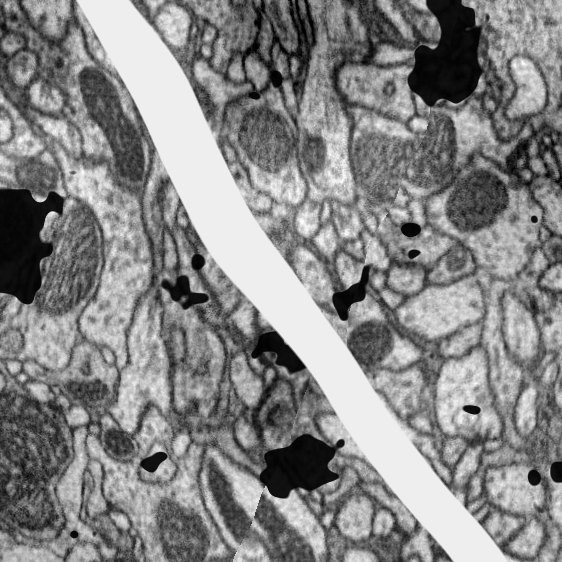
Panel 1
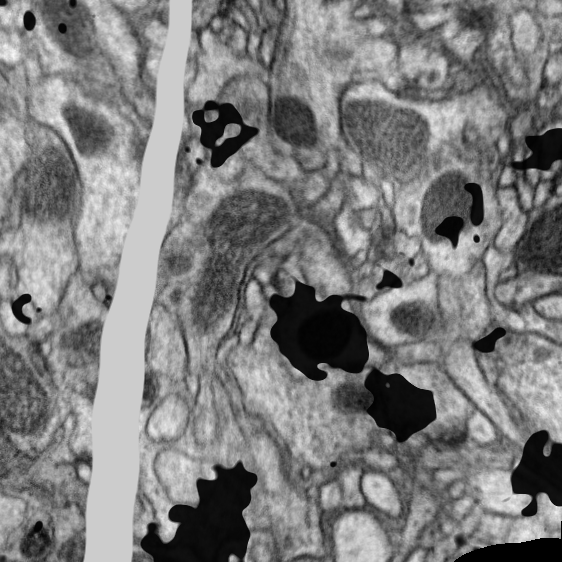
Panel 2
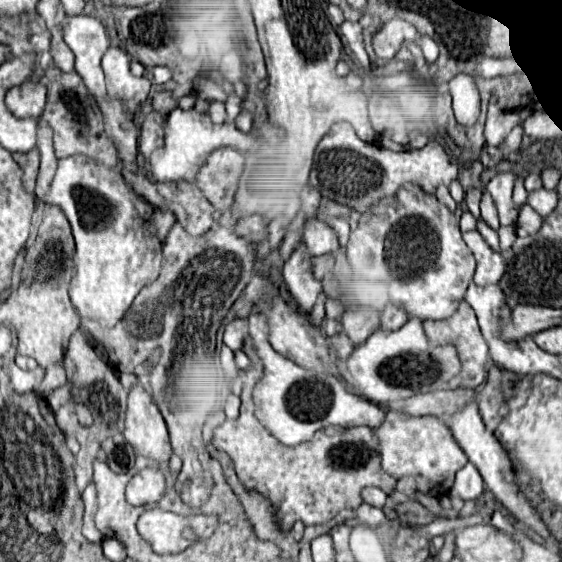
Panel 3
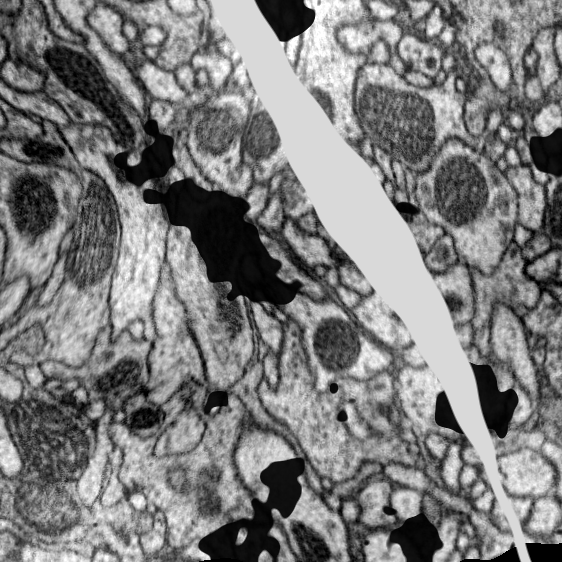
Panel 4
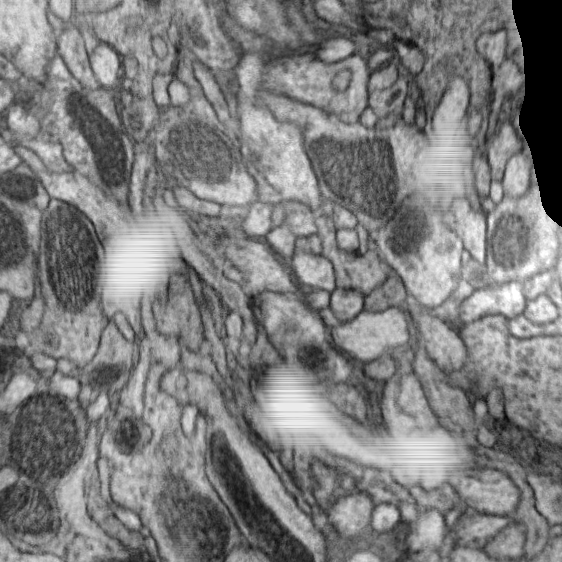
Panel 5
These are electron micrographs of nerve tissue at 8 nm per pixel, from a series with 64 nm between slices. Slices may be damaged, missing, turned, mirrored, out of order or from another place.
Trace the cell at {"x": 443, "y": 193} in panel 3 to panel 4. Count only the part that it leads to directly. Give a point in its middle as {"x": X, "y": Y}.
{"x": 495, "y": 148}

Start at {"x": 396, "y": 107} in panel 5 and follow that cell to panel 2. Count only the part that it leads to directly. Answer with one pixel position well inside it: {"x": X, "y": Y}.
{"x": 426, "y": 69}

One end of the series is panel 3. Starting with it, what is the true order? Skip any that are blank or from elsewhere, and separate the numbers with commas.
3, 2, 4, 1, 5

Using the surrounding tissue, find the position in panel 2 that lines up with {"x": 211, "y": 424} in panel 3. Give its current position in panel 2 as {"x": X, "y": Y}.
{"x": 225, "y": 346}

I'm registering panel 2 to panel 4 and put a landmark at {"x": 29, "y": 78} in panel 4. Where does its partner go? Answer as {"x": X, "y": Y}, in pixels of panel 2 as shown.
{"x": 13, "y": 21}

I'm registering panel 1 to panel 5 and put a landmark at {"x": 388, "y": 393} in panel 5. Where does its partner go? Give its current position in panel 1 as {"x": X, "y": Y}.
{"x": 446, "y": 370}

